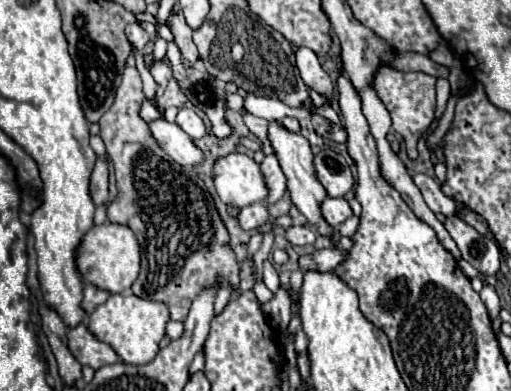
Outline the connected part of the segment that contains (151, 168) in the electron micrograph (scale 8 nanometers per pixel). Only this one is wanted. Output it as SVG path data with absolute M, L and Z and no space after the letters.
M126 66L114 104L100 118L100 136L116 168L116 184L122 192L122 198L108 206L108 218L130 226L140 242L142 270L132 284L132 292L140 298L168 304L170 318L184 322L202 284L210 284L220 274L224 282L238 288L240 268L228 246L230 236L204 182L192 168L182 168L160 148L148 124L140 118L142 102L140 74L136 68Z

